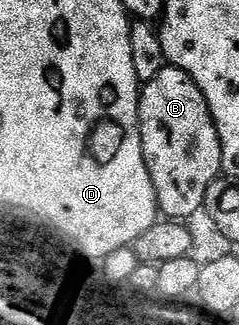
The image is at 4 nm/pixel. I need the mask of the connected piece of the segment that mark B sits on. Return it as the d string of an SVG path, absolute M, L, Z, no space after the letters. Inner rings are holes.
M166 66L159 70L159 74L155 74L155 78L144 81L140 89L137 125L141 127L143 158L147 162L147 170L155 186L155 198L160 215L170 220L188 221L188 216L200 213L204 209L211 182L215 182L222 175L219 130L207 106L207 98L183 69Z

